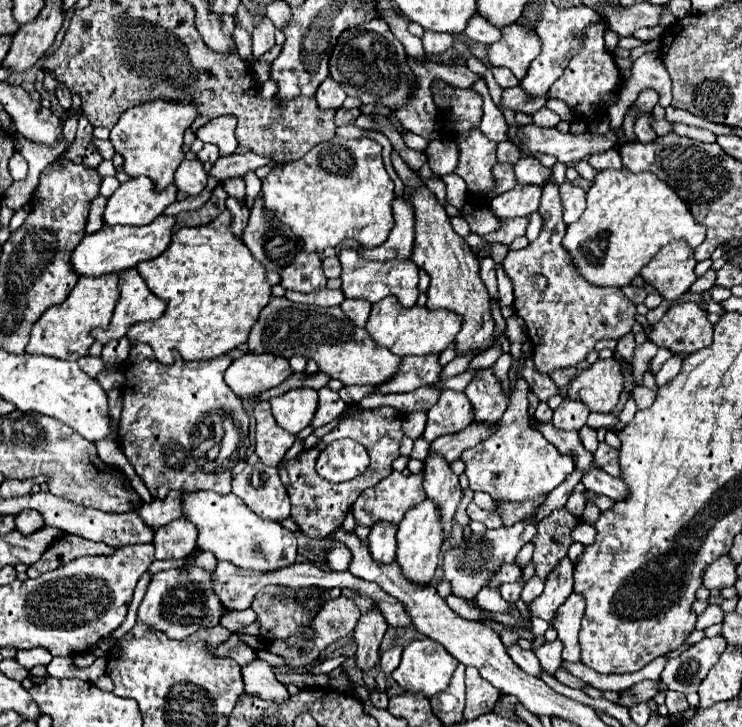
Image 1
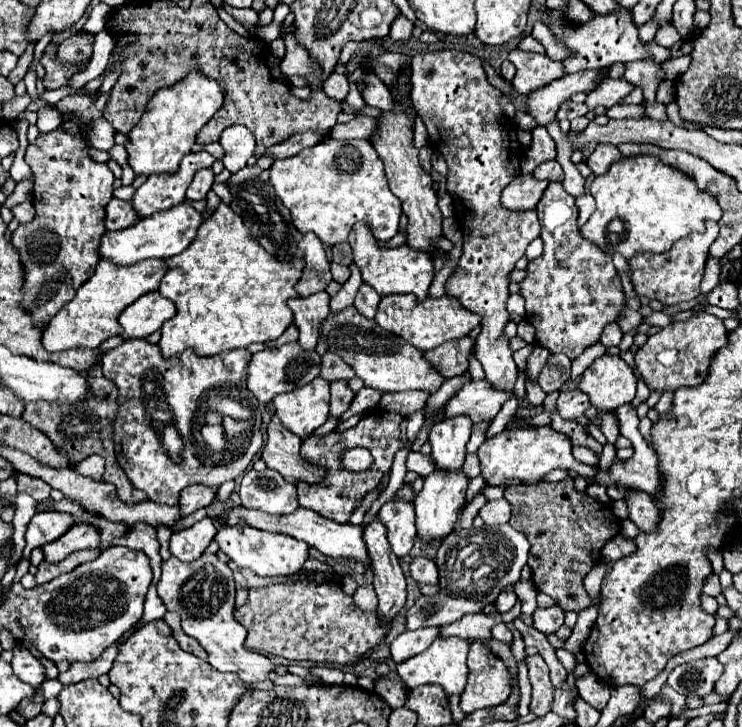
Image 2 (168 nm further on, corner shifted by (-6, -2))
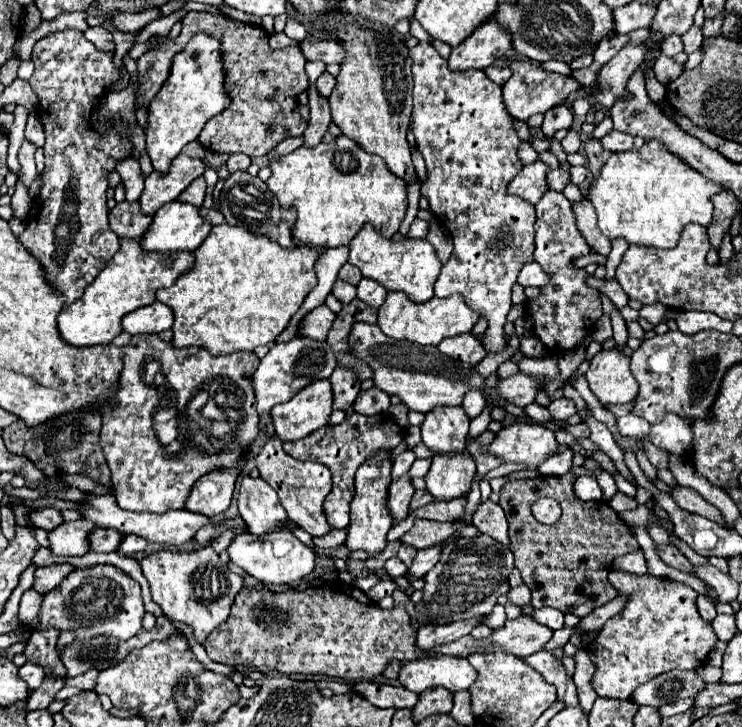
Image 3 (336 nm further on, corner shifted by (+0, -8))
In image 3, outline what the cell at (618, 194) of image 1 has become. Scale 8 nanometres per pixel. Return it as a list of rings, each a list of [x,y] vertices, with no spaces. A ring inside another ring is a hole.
[[[647,140],[639,150],[611,154],[599,178],[593,180],[589,188],[589,200],[595,206],[595,212],[599,218],[599,230],[607,238],[613,240],[613,238],[623,236],[629,244],[643,244],[643,246],[653,246],[653,248],[675,248],[687,224],[697,222],[701,226],[709,226],[711,214],[713,214],[711,196],[723,190],[725,186],[715,184],[713,180],[705,178],[701,172],[693,170],[689,164],[681,162],[659,140]]]

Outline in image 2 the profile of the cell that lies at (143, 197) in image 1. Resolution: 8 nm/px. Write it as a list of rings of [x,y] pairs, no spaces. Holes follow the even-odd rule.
[[[199,150],[181,160],[181,168],[175,174],[151,174],[143,186],[131,198],[131,206],[139,218],[147,218],[155,212],[165,212],[185,200],[185,190],[193,180],[193,174],[201,168],[211,168],[215,156]]]

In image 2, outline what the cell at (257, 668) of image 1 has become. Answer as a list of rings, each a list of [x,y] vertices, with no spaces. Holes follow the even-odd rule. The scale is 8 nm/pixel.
[[[215,554],[201,556],[197,562],[181,562],[171,556],[163,562],[163,572],[157,582],[157,592],[169,612],[179,614],[181,630],[187,636],[199,640],[199,644],[209,654],[209,664],[221,672],[235,672],[239,678],[251,686],[255,682],[267,680],[267,674],[275,670],[271,658],[263,654],[255,654],[241,646],[241,638],[247,636],[245,626],[241,626],[233,612],[235,612],[235,582],[229,566],[221,562]]]

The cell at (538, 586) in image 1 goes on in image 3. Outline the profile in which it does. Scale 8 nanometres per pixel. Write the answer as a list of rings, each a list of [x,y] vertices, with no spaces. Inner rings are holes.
[[[541,608],[541,610],[535,610],[535,616],[533,616],[539,624],[547,626],[547,628],[553,628],[553,630],[559,630],[563,628],[563,612],[555,610],[555,608]]]

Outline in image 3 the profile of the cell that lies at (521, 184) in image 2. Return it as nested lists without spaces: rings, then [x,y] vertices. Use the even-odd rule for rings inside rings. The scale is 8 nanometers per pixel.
[[[535,160],[533,164],[527,164],[509,184],[509,192],[511,194],[517,194],[525,200],[529,200],[531,204],[537,204],[539,198],[549,190],[547,188],[547,182],[545,182],[545,176],[551,168],[541,162],[541,160]]]

